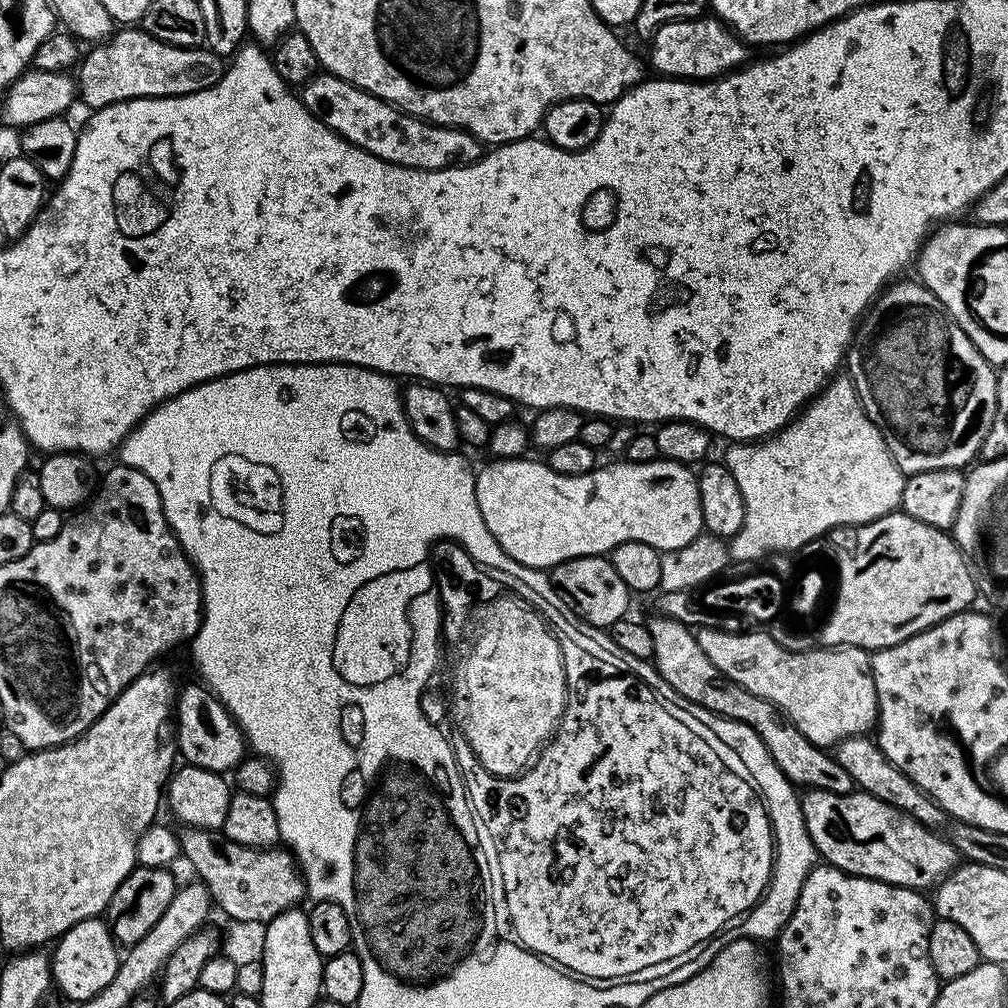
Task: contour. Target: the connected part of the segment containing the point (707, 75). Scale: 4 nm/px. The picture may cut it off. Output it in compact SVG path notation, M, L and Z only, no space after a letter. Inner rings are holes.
M705 14L694 20L675 20L674 22L666 22L666 26L659 28L659 30L650 38L650 44L652 44L652 49L648 52L649 61L647 60L647 63L650 65L650 68L650 63L652 63L652 68L656 71L653 73L659 74L664 78L675 78L678 80L715 80L718 76L723 76L729 72L735 72L737 68L741 67L741 65L749 59L748 52L750 52L749 45L745 44L744 41L728 27L728 25L716 19L715 15L712 14Z

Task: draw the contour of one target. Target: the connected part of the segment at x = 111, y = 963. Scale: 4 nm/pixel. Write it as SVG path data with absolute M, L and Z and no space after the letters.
M100 918L78 922L78 926L74 926L69 932L65 932L63 936L55 941L54 947L56 947L56 953L53 951L50 956L52 961L52 979L55 987L57 989L60 987L61 994L69 996L74 1002L94 998L104 986L109 986L110 980L118 972L122 957L121 949L117 945L116 939L112 937L111 928Z

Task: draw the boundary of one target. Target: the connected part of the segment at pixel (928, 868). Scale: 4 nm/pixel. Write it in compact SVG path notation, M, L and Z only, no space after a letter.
M810 788L800 796L800 809L812 845L816 847L817 857L833 868L849 872L851 876L870 878L899 888L928 890L945 880L958 867L958 853L950 842L946 842L946 838L926 830L926 826L914 822L914 818L882 802L882 798L874 798L874 794L869 792L853 790L846 794L834 794Z

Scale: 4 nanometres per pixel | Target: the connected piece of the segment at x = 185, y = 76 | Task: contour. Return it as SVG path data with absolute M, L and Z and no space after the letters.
M124 26L113 31L103 42L96 42L92 48L83 53L78 64L78 96L88 110L105 108L107 104L120 104L123 100L143 100L146 96L185 96L198 94L198 90L206 90L214 86L224 77L225 61L214 54L207 46L183 48L170 46L166 42L158 42L140 26Z

